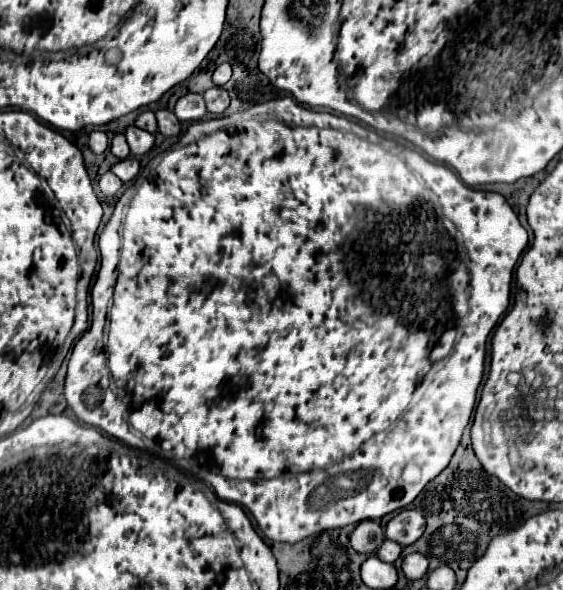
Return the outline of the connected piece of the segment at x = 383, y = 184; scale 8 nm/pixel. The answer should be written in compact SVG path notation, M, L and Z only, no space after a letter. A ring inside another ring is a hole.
M282 97L282 99L274 99L268 103L258 103L251 105L250 109L228 115L220 116L210 121L198 121L192 123L188 133L184 137L192 137L194 141L184 146L172 147L162 154L153 158L150 167L146 167L136 179L132 187L128 187L116 202L116 209L112 219L108 221L108 225L104 227L98 247L100 247L100 255L102 255L102 263L100 263L100 271L96 277L96 283L92 287L92 307L94 307L94 315L92 315L92 325L88 327L88 331L78 339L78 343L72 349L70 361L68 361L68 373L66 373L66 383L64 383L64 397L70 405L70 409L76 413L76 417L92 427L98 427L102 431L106 431L108 435L138 447L138 441L144 443L146 447L154 445L158 447L158 451L164 451L168 455L172 455L178 463L178 467L186 469L188 473L192 473L198 479L208 481L216 495L224 501L230 503L238 503L244 505L256 519L256 523L260 525L262 533L272 539L272 541L286 541L286 543L296 543L302 541L304 537L310 537L312 533L322 533L324 529L336 529L336 527L346 527L346 525L356 525L360 521L366 519L380 519L392 511L404 509L406 505L410 505L418 493L450 463L462 433L468 425L473 415L476 403L476 391L482 383L482 375L484 375L484 359L486 359L486 341L490 331L498 325L500 317L506 313L508 305L510 305L510 287L512 287L512 271L522 255L522 251L528 247L528 231L522 227L522 223L518 221L516 213L512 211L512 207L508 205L508 201L494 191L478 191L478 189L470 189L468 185L464 185L460 181L458 175L454 175L446 165L436 163L428 153L424 153L418 145L414 145L412 141L406 139L404 135L394 135L394 133L386 133L386 131L376 131L370 125L361 124L358 121L349 120L344 116L338 116L327 111L312 111L312 109L304 109L298 103L294 103L294 99L290 97ZM368 205L370 209L376 209L376 217L372 217L372 225L368 227ZM426 253L426 267L428 267L428 277L424 277L424 269L420 269L420 257L424 257ZM108 301L116 301L112 307L112 321L110 321L110 343L104 347L102 341L102 331L104 331L104 323L106 323L106 307ZM404 469L410 469L410 481L404 479Z

